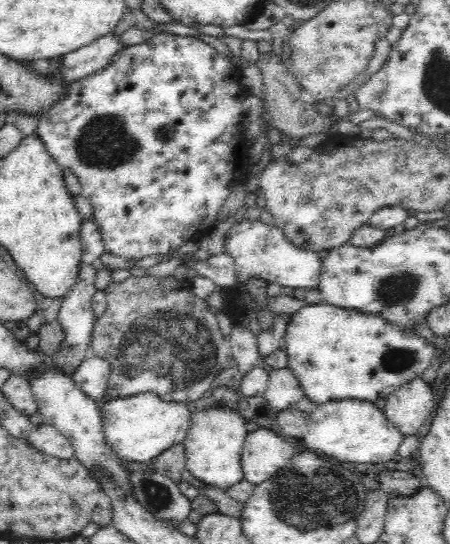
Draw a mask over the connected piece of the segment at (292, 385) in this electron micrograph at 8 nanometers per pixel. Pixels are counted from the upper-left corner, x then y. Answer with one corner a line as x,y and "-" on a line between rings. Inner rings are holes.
287,367
280,370
269,369
267,389
263,391
263,397
273,409
273,416
282,411
295,408
304,397
303,390

